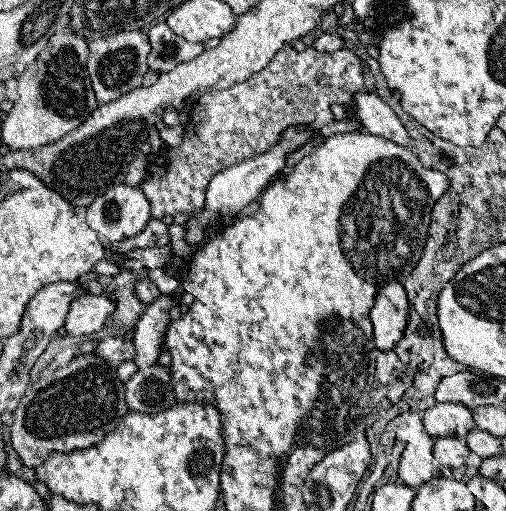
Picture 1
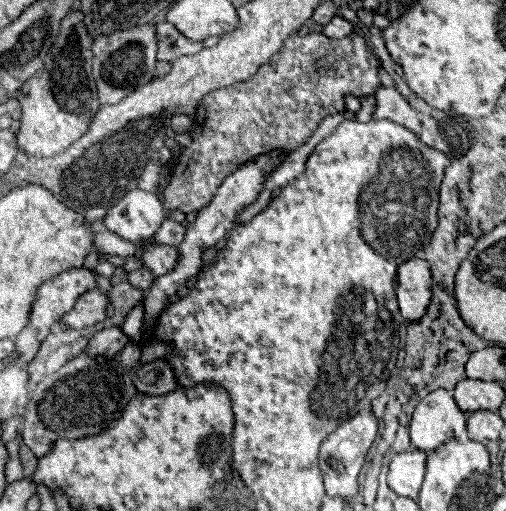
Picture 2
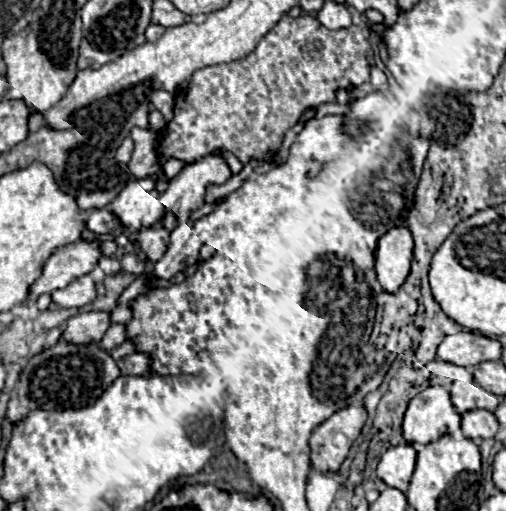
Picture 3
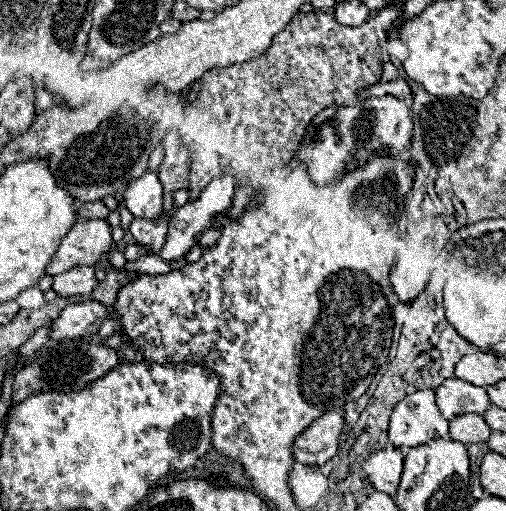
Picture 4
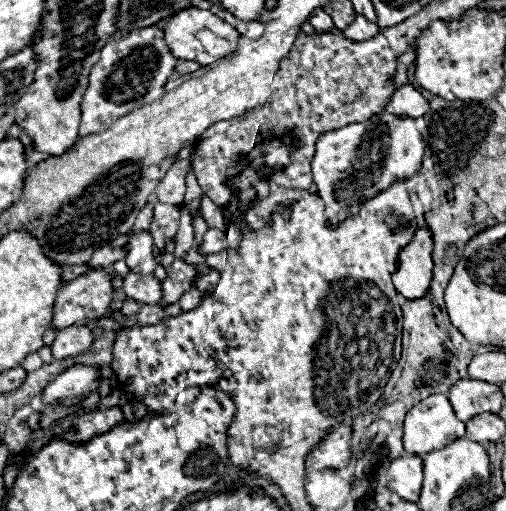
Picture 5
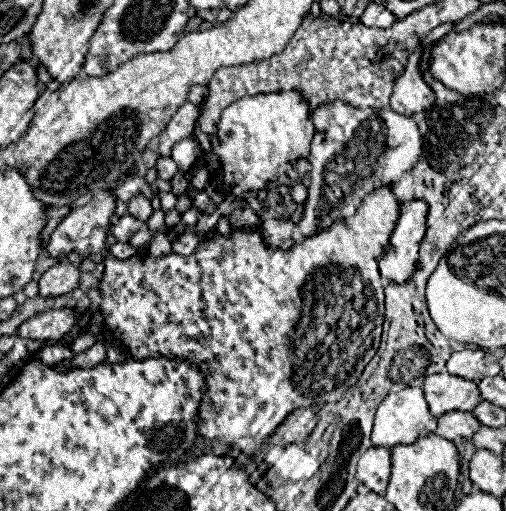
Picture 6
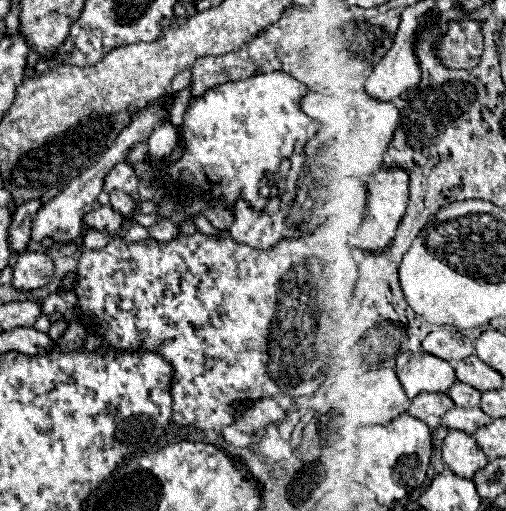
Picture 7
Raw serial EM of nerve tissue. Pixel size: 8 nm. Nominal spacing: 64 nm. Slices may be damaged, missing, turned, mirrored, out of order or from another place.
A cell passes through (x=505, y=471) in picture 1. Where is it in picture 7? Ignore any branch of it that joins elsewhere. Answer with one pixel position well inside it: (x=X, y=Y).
(x=468, y=419)

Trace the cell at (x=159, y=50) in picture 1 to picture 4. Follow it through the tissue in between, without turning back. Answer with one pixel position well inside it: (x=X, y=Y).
(x=181, y=11)

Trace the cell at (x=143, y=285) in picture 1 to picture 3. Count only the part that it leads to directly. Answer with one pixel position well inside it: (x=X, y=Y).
(x=133, y=265)

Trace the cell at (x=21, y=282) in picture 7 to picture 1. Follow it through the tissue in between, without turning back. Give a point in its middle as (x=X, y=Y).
(x=88, y=314)

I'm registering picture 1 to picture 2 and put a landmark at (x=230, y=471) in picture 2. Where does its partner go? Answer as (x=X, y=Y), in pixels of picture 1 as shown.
(x=215, y=491)

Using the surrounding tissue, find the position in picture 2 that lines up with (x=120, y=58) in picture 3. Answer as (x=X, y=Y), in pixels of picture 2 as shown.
(x=136, y=90)

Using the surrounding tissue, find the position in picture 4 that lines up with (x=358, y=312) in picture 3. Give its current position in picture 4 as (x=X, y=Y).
(x=375, y=332)

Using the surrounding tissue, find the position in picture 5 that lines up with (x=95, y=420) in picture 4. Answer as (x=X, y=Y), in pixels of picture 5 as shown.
(x=107, y=477)

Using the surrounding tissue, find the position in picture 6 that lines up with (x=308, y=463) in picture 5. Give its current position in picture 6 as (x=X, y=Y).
(x=278, y=444)

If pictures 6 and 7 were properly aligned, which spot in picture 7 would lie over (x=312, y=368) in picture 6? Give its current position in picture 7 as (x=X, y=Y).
(x=288, y=360)

